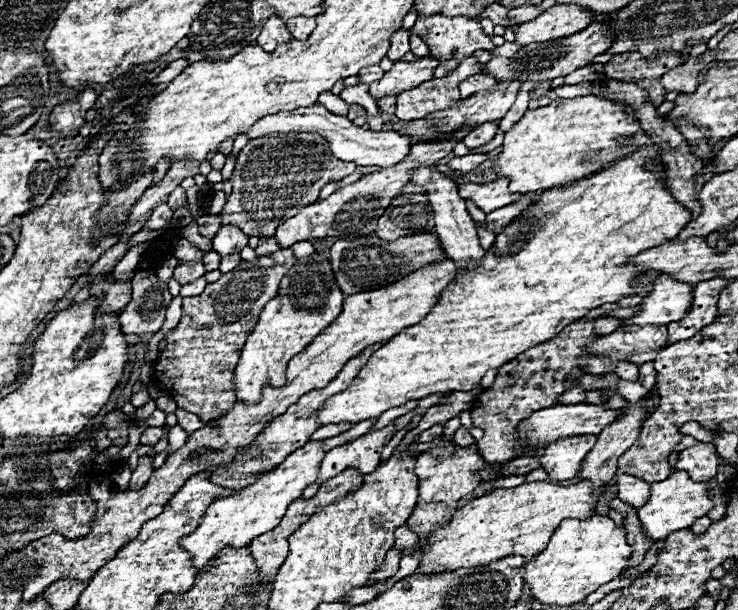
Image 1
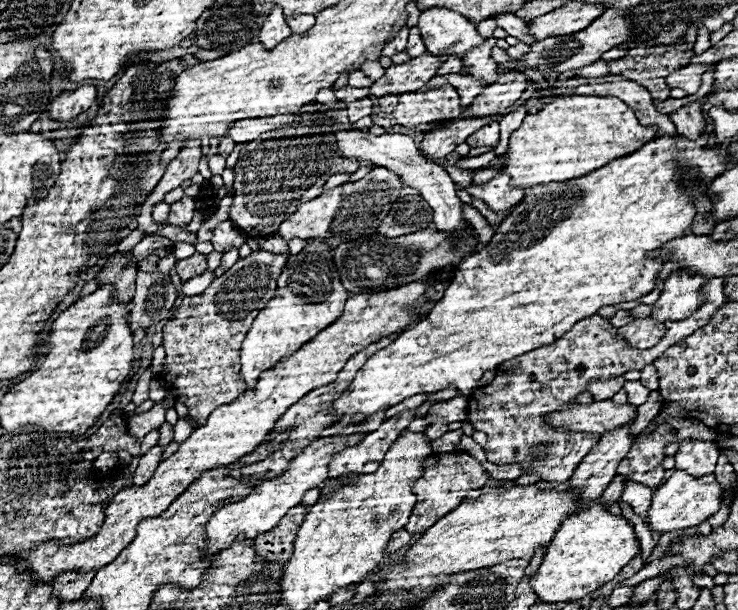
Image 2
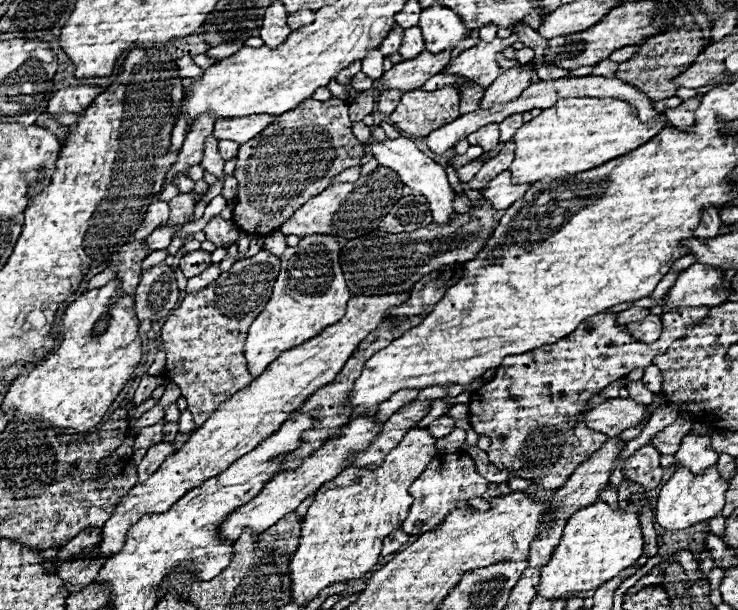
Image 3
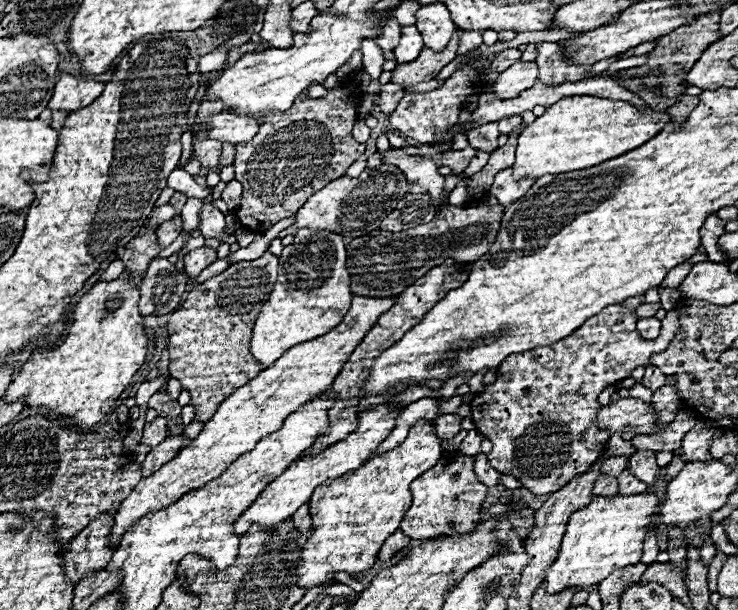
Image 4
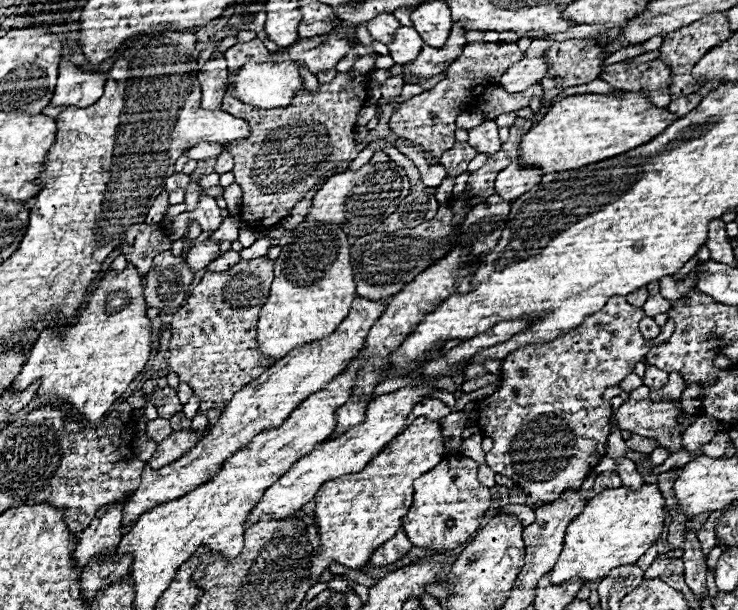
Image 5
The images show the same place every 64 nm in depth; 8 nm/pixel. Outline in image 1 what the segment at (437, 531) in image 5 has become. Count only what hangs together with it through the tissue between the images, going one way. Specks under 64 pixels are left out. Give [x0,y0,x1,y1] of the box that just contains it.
[406,442,484,534]

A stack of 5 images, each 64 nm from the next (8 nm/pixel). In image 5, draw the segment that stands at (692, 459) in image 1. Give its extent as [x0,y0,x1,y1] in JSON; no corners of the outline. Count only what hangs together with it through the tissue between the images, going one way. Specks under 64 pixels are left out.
[682,414,720,452]

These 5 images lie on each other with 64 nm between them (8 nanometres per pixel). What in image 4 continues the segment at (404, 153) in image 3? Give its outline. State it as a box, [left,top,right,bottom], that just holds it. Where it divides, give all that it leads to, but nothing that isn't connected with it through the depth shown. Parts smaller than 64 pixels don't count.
[382,150,448,212]

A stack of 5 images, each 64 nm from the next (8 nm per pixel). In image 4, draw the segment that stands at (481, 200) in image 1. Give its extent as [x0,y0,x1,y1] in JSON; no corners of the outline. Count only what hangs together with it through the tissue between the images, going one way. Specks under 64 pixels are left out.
[490,168,534,206]

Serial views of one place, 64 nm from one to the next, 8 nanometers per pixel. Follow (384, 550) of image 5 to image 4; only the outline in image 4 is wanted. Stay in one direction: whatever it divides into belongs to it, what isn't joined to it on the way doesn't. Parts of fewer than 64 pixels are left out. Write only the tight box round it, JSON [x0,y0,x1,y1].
[378,530,410,560]

